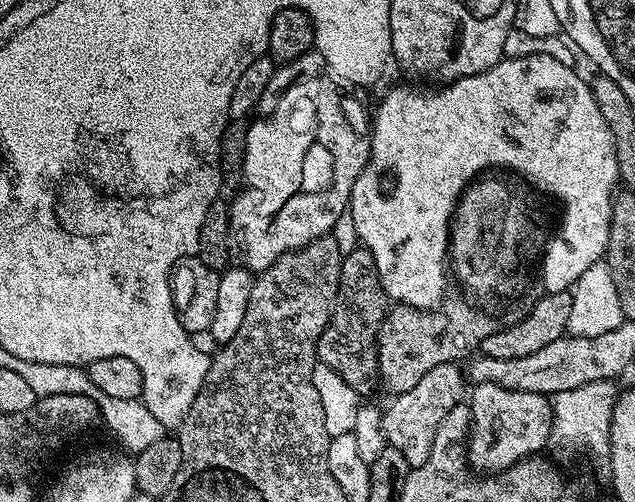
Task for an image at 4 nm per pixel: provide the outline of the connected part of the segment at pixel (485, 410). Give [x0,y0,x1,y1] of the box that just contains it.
[465,382,552,473]

